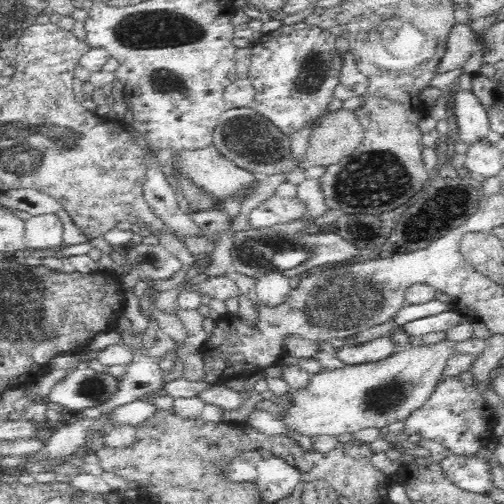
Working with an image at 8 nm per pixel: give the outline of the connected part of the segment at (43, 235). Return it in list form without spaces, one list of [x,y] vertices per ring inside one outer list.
[[[55,214],[31,216],[24,221],[24,246],[34,250],[51,248],[59,250],[63,241],[63,224]]]

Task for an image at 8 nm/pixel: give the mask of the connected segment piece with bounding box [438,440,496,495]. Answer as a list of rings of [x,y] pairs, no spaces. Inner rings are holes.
[[[496,441],[487,445],[484,451],[473,456],[450,453],[438,461],[446,478],[465,492],[488,495],[494,487],[492,479],[492,454]]]

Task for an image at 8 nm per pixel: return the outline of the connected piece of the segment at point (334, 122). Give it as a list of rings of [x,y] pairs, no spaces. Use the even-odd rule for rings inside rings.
[[[350,109],[326,112],[315,122],[304,156],[307,167],[328,167],[352,154],[361,144],[363,131]]]

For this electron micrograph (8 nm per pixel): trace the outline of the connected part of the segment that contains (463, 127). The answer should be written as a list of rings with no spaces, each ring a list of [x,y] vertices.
[[[458,89],[454,94],[454,114],[461,139],[468,147],[487,141],[490,132],[488,113],[471,91]]]

